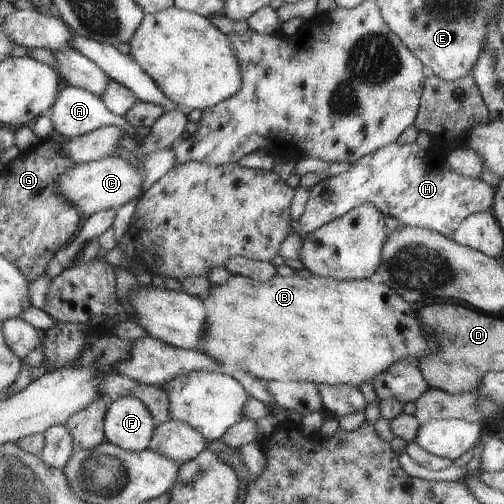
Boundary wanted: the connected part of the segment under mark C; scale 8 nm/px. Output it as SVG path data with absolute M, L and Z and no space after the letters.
M108 156L108 158L88 163L79 163L76 168L62 174L58 180L58 184L60 184L58 190L60 190L60 198L62 198L62 194L66 198L70 198L72 204L78 206L87 218L112 208L122 208L124 204L139 197L142 194L144 178L142 172L136 166L132 166L127 157Z

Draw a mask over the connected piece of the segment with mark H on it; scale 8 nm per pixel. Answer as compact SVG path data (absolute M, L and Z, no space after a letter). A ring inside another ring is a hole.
M394 141L359 158L346 172L322 177L322 181L310 187L304 214L292 222L288 236L298 234L304 238L327 222L368 202L382 214L397 218L403 224L428 228L449 237L471 214L491 211L495 197L495 187L451 170L444 157L438 158L416 143L400 145Z

